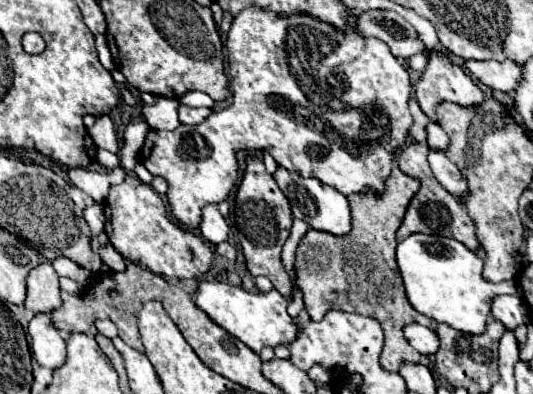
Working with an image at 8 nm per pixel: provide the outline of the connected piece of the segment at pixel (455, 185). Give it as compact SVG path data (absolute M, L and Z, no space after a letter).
M429 152L429 166L439 180L439 184L451 192L453 196L461 198L465 192L469 192L469 184L465 184L465 176L461 176L461 170L445 156L445 152Z

